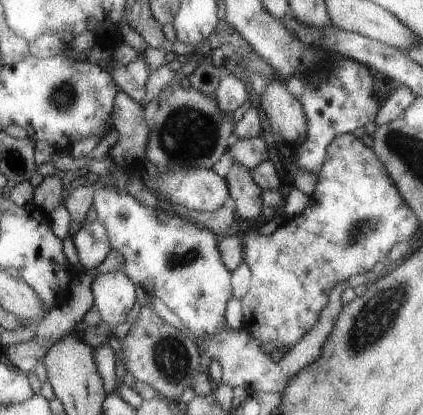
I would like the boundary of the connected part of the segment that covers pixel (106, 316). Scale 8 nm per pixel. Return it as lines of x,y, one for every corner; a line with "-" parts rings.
122,272
97,274
91,283
93,309
107,326
122,323
135,302
134,284

